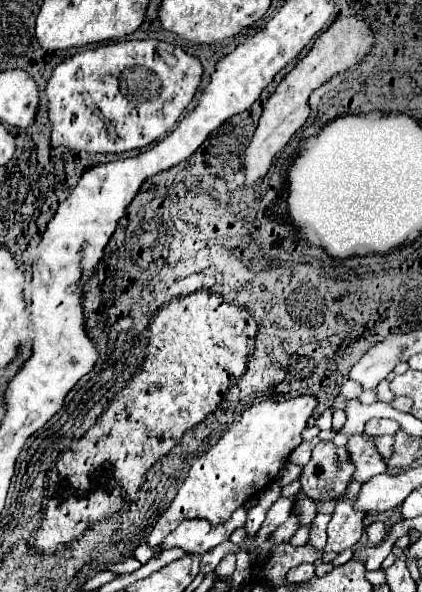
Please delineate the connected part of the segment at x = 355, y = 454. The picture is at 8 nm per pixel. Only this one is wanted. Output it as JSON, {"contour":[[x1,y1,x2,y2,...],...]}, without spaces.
{"contour":[[357,434,347,442,347,450,351,454,351,460,355,462,355,474,353,480,361,480,367,482,371,476,383,474,387,470,387,466,383,464,381,454,377,452,373,438,367,434]]}

